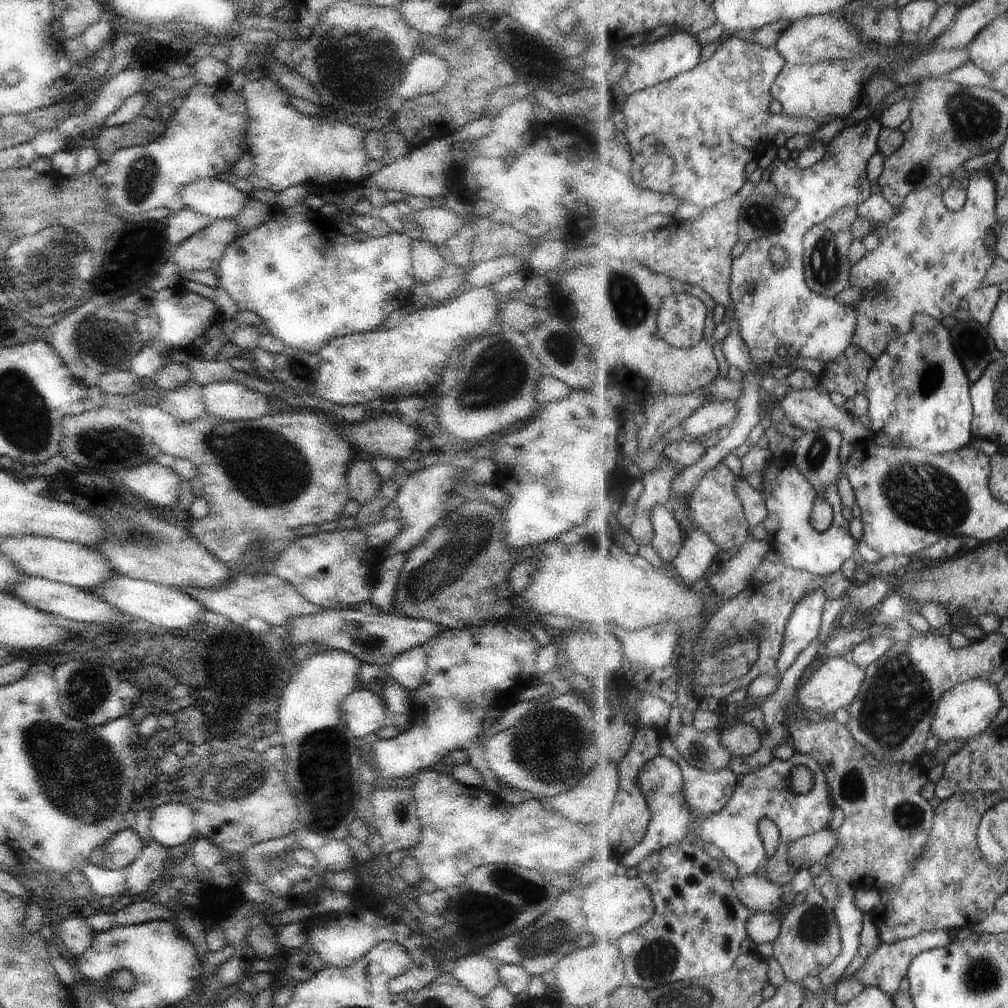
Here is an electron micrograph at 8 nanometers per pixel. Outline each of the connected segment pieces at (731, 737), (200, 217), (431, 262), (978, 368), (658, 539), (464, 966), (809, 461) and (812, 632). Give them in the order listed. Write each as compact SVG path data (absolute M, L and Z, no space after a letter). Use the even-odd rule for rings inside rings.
M736 723L722 732L722 744L732 752L734 758L752 756L765 744L764 734L752 724Z
M186 207L168 218L166 235L168 234L168 241L178 247L192 236L208 228L210 224L212 220L208 216L194 211L191 207Z
M422 238L421 240L413 240L411 255L416 282L423 285L430 284L444 272L443 252L430 241Z
M969 317L952 329L952 340L972 383L978 382L998 355L997 343L983 324Z
M667 504L655 506L651 519L655 528L653 546L664 562L672 562L680 554L685 538L688 537L685 528Z
M466 954L454 962L450 973L476 996L487 999L488 994L500 984L499 965L490 961L485 955Z
M820 429L806 432L802 438L797 440L794 447L795 463L802 471L802 474L820 491L828 489L832 485L836 487L842 480L842 458L840 448L844 442L842 430Z
M815 591L797 607L787 628L787 640L776 671L784 674L802 652L818 638L822 630L822 616L824 616L828 599Z

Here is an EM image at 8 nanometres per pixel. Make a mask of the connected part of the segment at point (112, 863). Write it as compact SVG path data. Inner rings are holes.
M135 829L120 830L106 848L102 868L116 870L130 867L144 851L144 842Z

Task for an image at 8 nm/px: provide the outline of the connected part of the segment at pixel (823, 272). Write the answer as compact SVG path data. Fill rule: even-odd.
M850 204L842 210L837 210L834 216L815 226L805 238L807 281L812 290L815 290L818 294L837 298L838 294L842 294L844 290L852 287L850 274L852 274L854 263L848 258L848 252L855 242L852 226L858 220L858 214L860 214L858 208L860 208L860 204Z

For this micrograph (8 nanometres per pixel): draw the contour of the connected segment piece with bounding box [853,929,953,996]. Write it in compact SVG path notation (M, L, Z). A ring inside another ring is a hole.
M948 929L934 930L924 932L924 934L918 934L918 936L902 942L882 942L878 949L868 956L868 960L856 970L856 973L853 974L854 978L858 978L866 987L877 987L884 990L887 994L895 996L900 990L902 980L904 980L906 976L908 977L912 962L924 952L949 946L953 942L953 940L951 940L951 933L952 932Z

